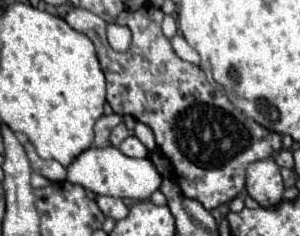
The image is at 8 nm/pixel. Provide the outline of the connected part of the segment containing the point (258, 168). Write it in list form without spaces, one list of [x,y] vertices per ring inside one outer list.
[[[273,159],[255,161],[247,167],[247,193],[261,205],[271,207],[283,197],[283,179]]]

